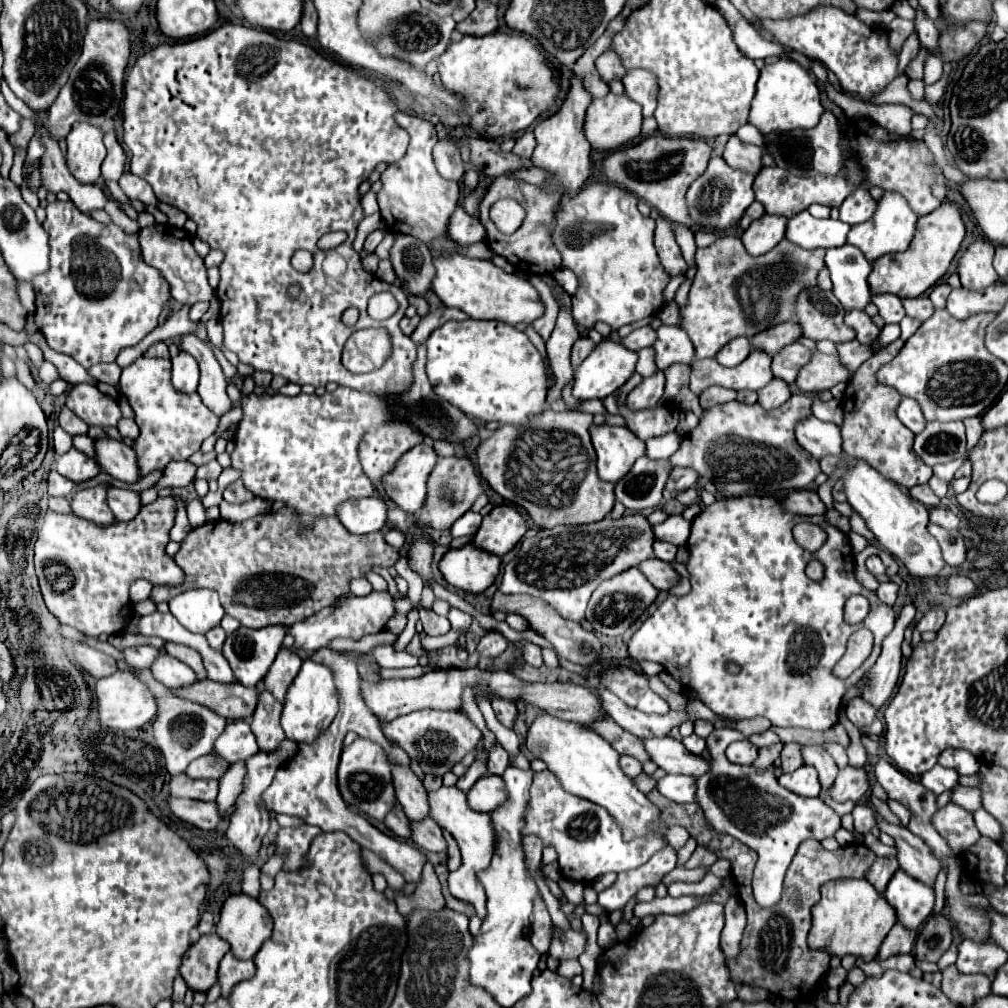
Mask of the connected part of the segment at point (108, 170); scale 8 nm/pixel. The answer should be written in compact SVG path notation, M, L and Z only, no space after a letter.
M113 131L105 133L105 147L107 147L107 157L101 167L101 177L103 177L103 181L119 181L119 177L125 169L125 151L117 143Z

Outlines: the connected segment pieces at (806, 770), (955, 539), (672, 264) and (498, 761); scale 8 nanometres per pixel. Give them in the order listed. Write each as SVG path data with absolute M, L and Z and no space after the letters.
M809 765L799 767L793 773L783 773L779 777L779 785L783 785L785 789L803 795L803 797L819 797L821 793L821 783L817 779L817 771Z
M931 523L929 533L939 541L941 549L943 549L943 559L947 565L957 567L965 561L965 539L959 531L953 533L953 531L947 531L947 529Z
M659 217L657 219L657 229L655 229L655 247L657 247L657 255L659 261L663 265L663 269L667 271L669 277L677 277L677 275L685 275L687 273L687 263L679 251L679 245L673 237L673 231L669 227L669 221Z
M495 743L495 745L489 749L489 761L487 761L489 773L501 775L507 765L509 765L509 753L503 749L501 743Z

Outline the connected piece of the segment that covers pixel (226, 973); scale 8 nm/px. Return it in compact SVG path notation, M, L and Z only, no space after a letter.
M231 951L225 953L225 957L221 959L221 965L219 965L221 995L223 995L223 997L229 997L231 989L233 989L239 981L251 979L253 975L255 975L255 965L253 965L251 959L243 961L243 959L237 959Z

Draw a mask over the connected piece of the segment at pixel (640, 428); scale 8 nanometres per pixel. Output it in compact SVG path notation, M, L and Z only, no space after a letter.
M634 373L632 377L617 391L619 413L625 418L627 427L643 441L651 439L651 437L659 437L665 435L667 431L675 431L677 421L679 421L679 409L669 407L669 409L655 409L655 411L633 411L628 409L625 404L627 395L641 381L643 377L638 373Z

